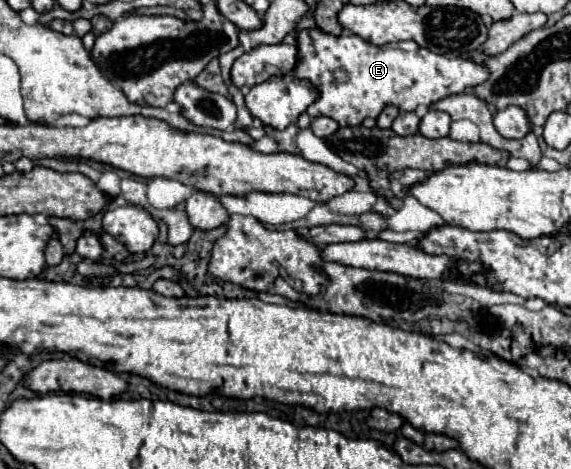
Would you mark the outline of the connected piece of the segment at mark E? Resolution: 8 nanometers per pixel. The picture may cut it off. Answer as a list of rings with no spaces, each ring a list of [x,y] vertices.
[[[300,29],[296,35],[296,47],[298,55],[302,55],[302,63],[294,67],[294,77],[308,79],[320,93],[306,113],[310,117],[332,117],[340,127],[360,125],[366,117],[376,119],[388,105],[394,105],[400,111],[414,111],[418,105],[430,107],[448,95],[484,83],[490,75],[486,67],[472,59],[436,55],[414,41],[376,47],[350,33],[332,37],[318,29]]]

